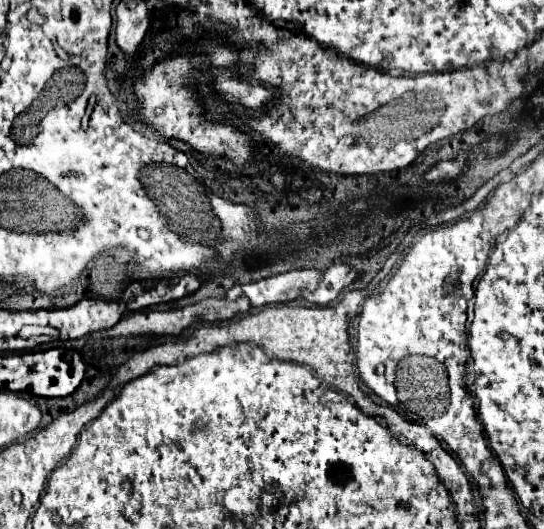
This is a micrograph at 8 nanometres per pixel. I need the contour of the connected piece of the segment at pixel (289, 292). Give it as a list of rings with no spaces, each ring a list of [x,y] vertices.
[[[299,269],[291,273],[281,273],[281,275],[261,279],[257,283],[237,285],[227,291],[227,299],[233,301],[235,297],[243,293],[249,297],[253,307],[287,303],[297,299],[303,289],[313,291],[319,283],[319,277],[321,277],[321,271],[315,271],[315,269]]]

